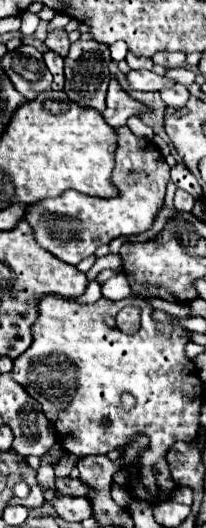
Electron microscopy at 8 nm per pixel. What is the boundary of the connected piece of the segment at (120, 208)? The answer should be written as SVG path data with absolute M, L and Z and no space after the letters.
M119 127L117 165L113 171L113 183L119 185L119 197L97 199L67 191L61 197L39 201L25 213L25 221L35 231L35 241L69 265L77 265L85 257L91 257L95 249L117 237L133 237L151 229L159 209L163 207L165 191L169 185L169 165L165 157L149 139L135 137L129 127Z

